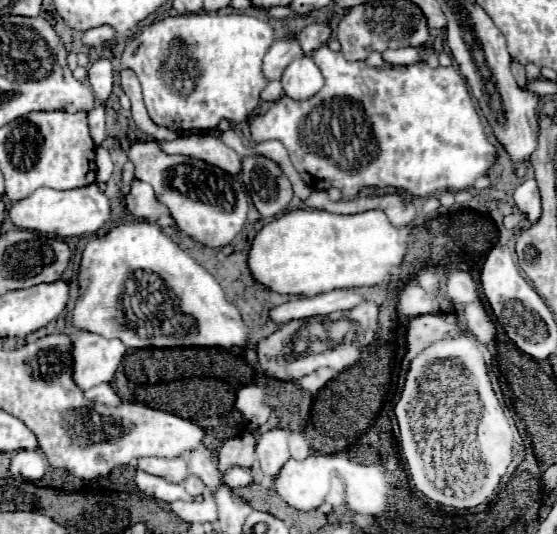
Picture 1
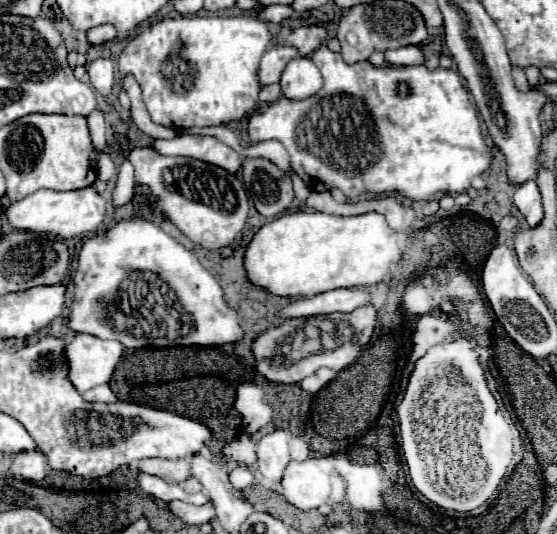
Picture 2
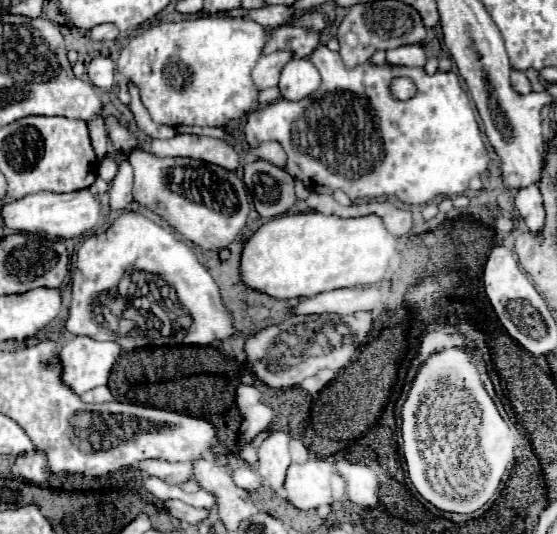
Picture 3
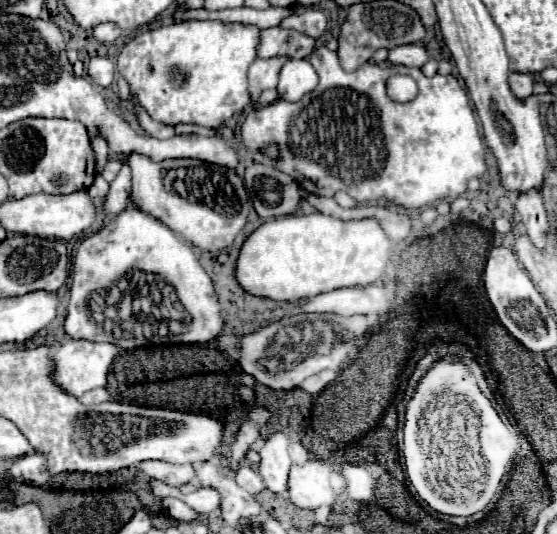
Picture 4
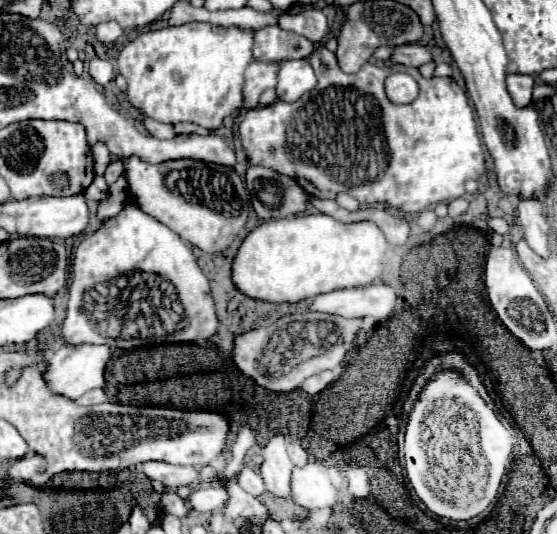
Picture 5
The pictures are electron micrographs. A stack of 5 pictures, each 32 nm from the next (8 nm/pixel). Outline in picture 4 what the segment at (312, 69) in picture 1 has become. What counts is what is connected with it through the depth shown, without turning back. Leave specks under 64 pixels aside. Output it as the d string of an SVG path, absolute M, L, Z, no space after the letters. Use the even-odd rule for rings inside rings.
M290 58L288 64L280 70L278 94L288 102L298 102L304 94L312 92L318 86L318 74L308 58L296 60Z

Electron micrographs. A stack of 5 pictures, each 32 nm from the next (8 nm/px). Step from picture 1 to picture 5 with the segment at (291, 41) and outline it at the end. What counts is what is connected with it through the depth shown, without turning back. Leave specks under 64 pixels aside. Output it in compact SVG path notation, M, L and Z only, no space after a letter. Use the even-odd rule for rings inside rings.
M252 62L246 70L246 86L244 86L244 108L256 108L260 94L266 88L276 86L276 74L280 70L280 62Z

